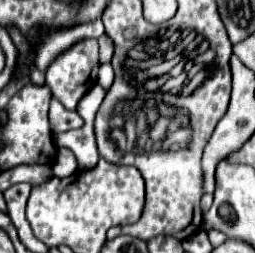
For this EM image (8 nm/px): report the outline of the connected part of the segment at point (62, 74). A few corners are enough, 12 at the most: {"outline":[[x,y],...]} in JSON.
{"outline":[[82,40],[50,64],[46,84],[76,110],[96,84],[98,40]]}

